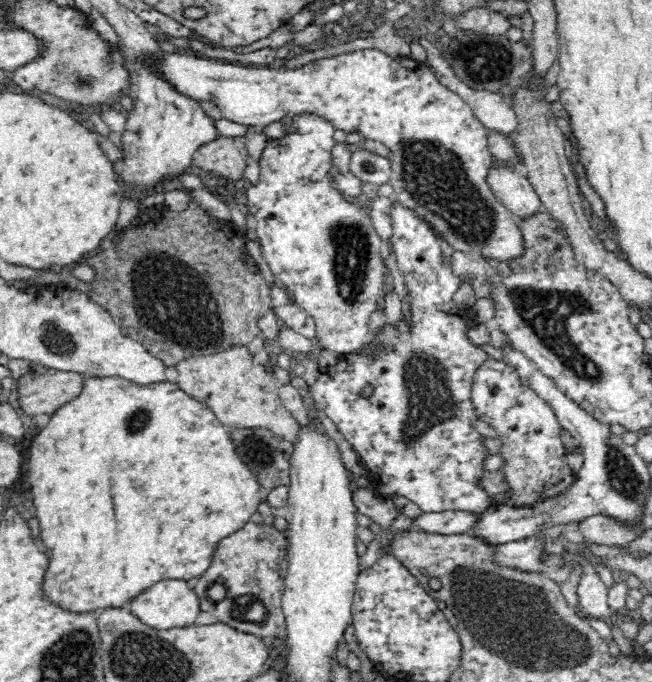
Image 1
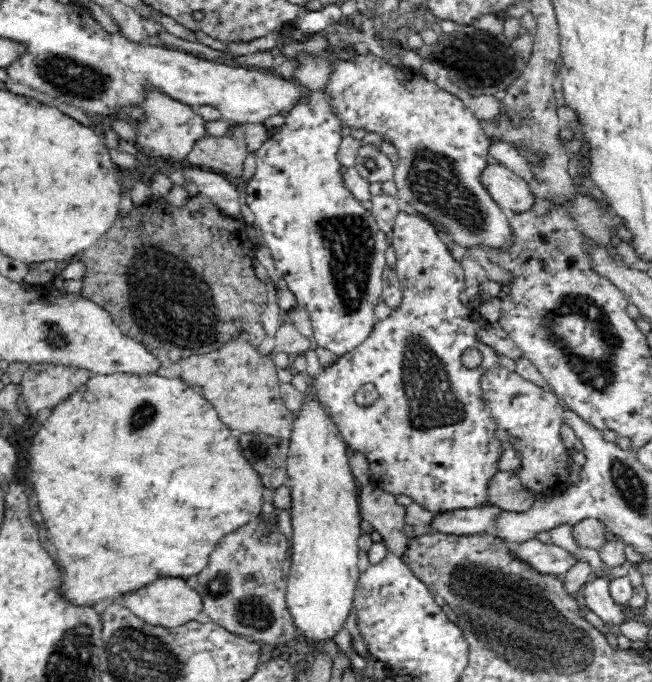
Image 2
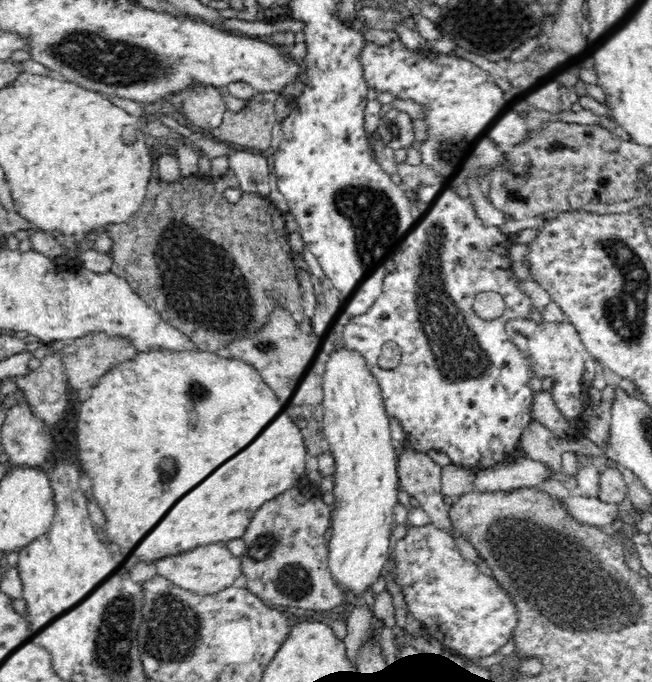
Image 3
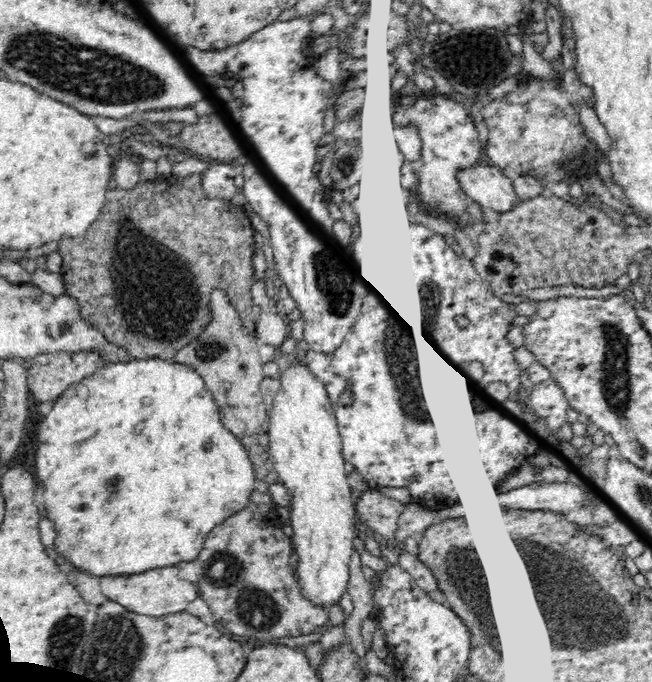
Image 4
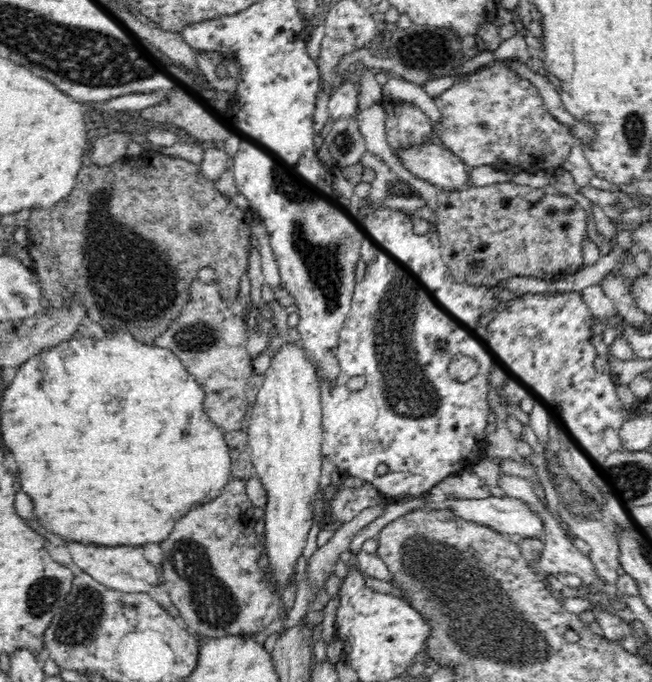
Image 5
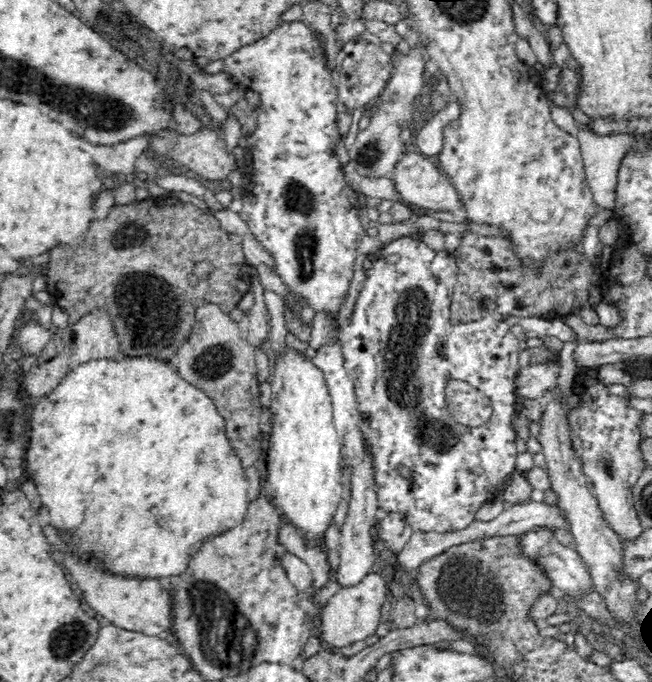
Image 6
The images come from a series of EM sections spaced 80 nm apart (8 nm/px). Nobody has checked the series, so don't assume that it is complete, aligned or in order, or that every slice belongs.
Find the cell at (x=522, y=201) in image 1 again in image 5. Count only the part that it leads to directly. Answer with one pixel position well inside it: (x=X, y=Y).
(x=428, y=161)

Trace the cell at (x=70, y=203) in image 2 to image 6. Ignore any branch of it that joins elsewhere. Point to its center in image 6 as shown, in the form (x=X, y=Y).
(x=33, y=185)

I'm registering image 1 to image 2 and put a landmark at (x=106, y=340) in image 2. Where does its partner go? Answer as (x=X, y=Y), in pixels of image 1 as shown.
(x=106, y=340)

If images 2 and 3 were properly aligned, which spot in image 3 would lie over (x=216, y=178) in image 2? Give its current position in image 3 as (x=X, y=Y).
(x=246, y=157)

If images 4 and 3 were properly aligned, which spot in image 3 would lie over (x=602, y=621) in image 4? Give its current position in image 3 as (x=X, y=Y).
(x=610, y=606)

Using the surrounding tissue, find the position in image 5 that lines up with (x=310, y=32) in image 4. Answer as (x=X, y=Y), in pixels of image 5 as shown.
(x=299, y=11)

